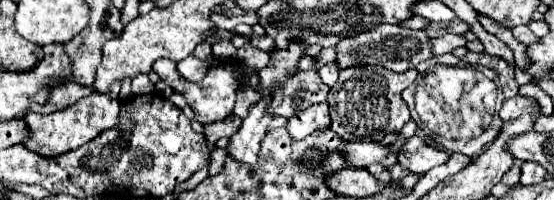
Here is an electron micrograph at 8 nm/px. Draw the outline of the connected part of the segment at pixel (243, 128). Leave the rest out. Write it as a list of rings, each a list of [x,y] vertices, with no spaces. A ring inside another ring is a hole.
[[[270,99],[258,101],[246,119],[242,119],[240,129],[230,137],[230,143],[226,147],[226,153],[240,161],[242,165],[256,165],[258,161],[258,151],[260,151],[260,141],[266,135],[266,129],[272,121],[272,117],[266,113]]]

